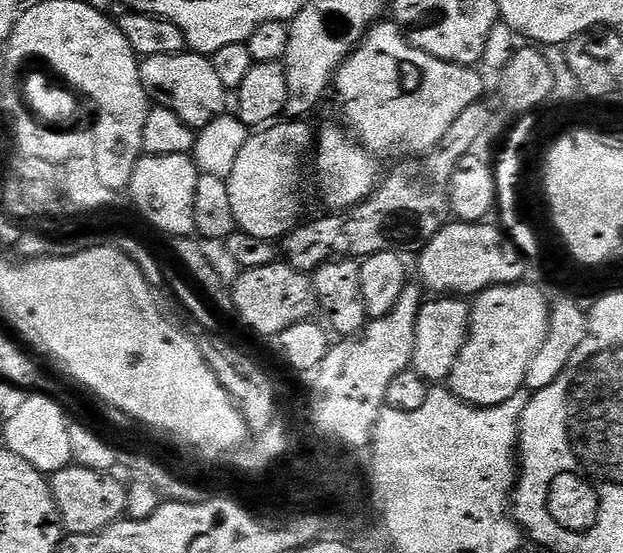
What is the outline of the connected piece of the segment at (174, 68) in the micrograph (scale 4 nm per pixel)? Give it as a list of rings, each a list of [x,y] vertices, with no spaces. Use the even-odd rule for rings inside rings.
[[[185,52],[174,56],[150,56],[140,62],[140,79],[142,88],[148,93],[149,99],[155,105],[170,108],[174,116],[182,119],[186,125],[199,128],[210,124],[225,113],[224,105],[230,102],[230,91],[222,84],[222,79],[214,73],[214,64],[211,57],[199,52]]]

